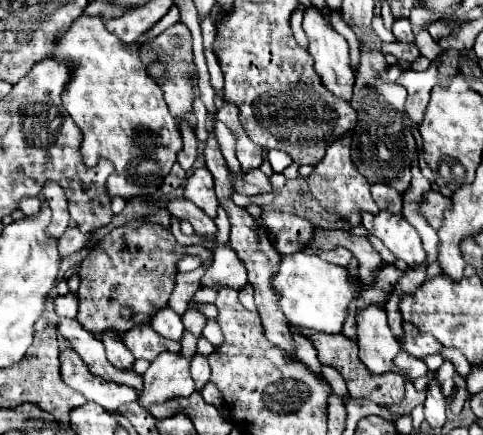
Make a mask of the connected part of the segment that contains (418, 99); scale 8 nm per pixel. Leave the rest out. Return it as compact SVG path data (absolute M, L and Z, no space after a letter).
M433 60L431 66L425 72L405 70L397 78L397 84L403 86L409 92L407 102L405 102L405 114L415 124L419 124L423 120L423 114L425 114L425 108L427 108L427 102L429 102L429 94L437 84L437 78L439 78L437 64L439 64L439 60Z

